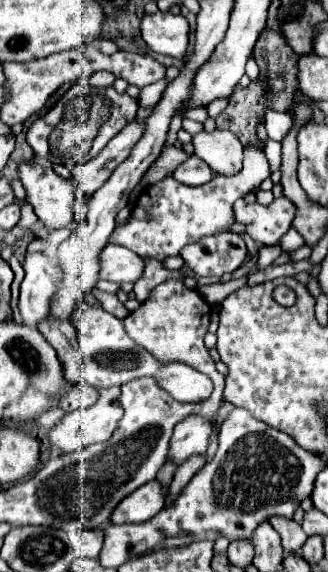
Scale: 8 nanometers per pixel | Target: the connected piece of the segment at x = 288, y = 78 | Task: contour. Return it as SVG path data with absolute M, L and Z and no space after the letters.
M266 29L266 31L262 31L260 39L256 41L254 59L260 67L258 79L254 83L250 83L246 89L240 89L240 87L234 89L234 93L230 95L228 107L216 117L216 127L236 133L244 145L256 143L256 147L264 149L264 143L256 135L256 125L264 119L264 113L268 109L282 111L282 113L290 109L290 105L294 101L294 93L298 89L296 87L296 59L300 59L300 55L296 51L292 51L292 47L286 43L286 39L280 31Z

